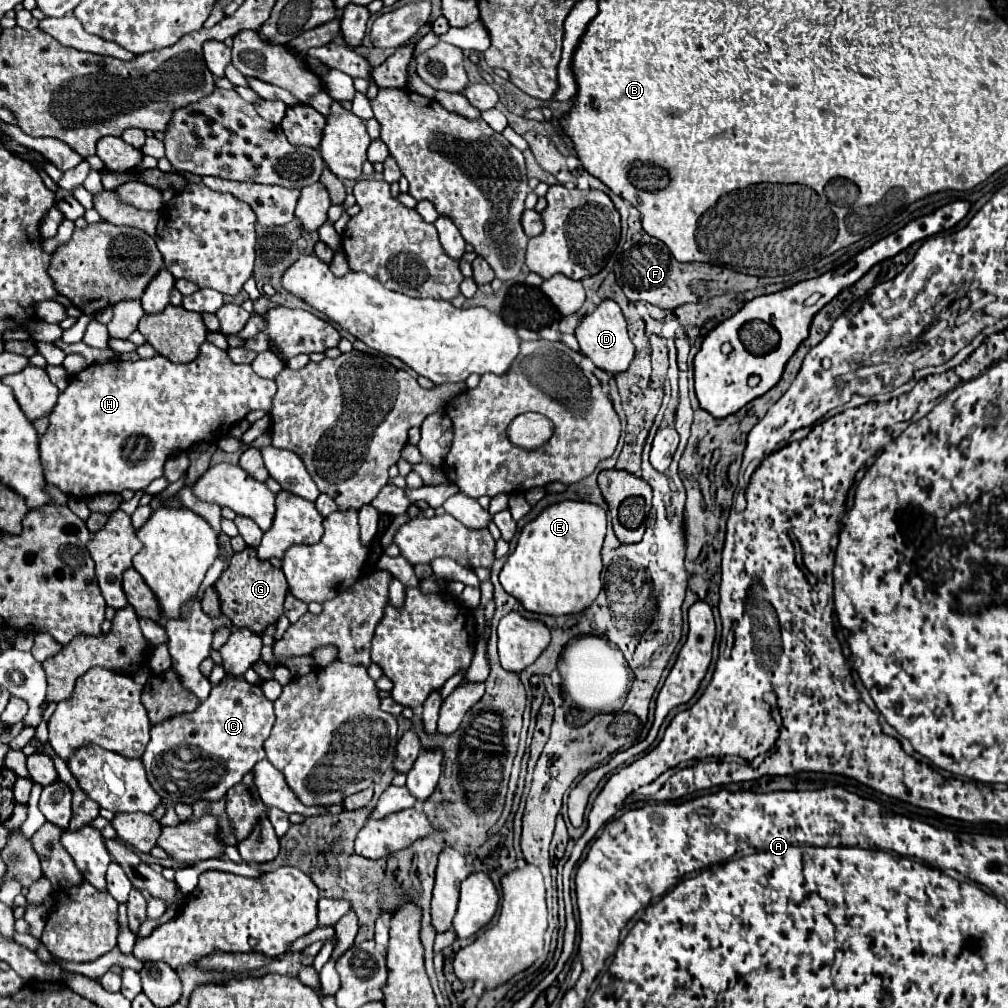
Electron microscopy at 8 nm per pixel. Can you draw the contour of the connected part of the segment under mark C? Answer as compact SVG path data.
M227 675L215 689L211 689L211 695L203 703L199 703L197 711L177 715L161 725L151 727L151 741L141 757L143 767L147 771L147 781L161 795L163 801L189 805L197 799L217 801L233 785L237 785L243 779L243 775L255 767L255 763L265 759L263 743L269 737L273 723L273 703L265 699L261 687L249 685L245 677Z

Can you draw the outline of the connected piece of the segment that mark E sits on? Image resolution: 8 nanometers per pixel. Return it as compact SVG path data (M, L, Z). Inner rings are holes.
M563 501L557 505L547 507L535 521L527 523L521 531L521 537L517 541L515 551L507 557L499 581L503 589L513 595L527 611L539 613L539 615L571 615L571 613L581 613L585 607L589 607L603 583L601 583L601 545L607 529L607 513L593 505L593 503L581 503L581 501Z

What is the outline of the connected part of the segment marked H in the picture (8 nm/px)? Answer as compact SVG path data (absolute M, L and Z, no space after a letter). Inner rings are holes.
M203 343L201 355L191 363L171 363L157 355L135 363L113 359L89 365L71 379L49 413L49 427L39 439L39 447L43 447L45 479L77 499L89 499L97 493L121 493L125 489L141 491L163 475L163 465L169 455L187 451L193 443L219 441L235 423L245 419L249 411L269 411L275 393L275 381L263 381L251 365L233 363L225 351L211 347L211 343Z

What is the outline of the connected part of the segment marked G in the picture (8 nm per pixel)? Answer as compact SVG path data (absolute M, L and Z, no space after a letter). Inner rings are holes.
M253 547L231 557L229 567L223 571L221 579L215 583L221 599L221 613L233 621L233 627L249 627L253 633L261 635L269 625L275 625L283 615L283 599L287 595L287 579L281 569L273 567L269 561L261 561Z

